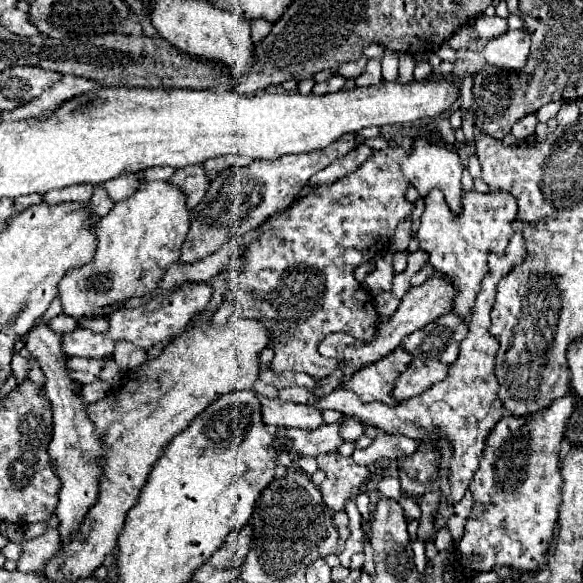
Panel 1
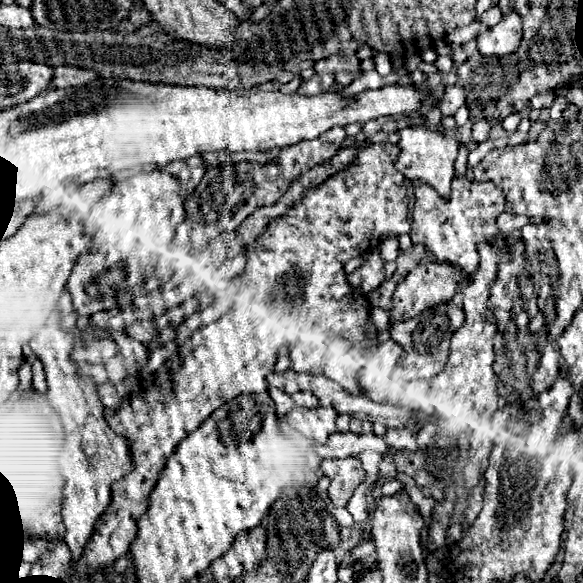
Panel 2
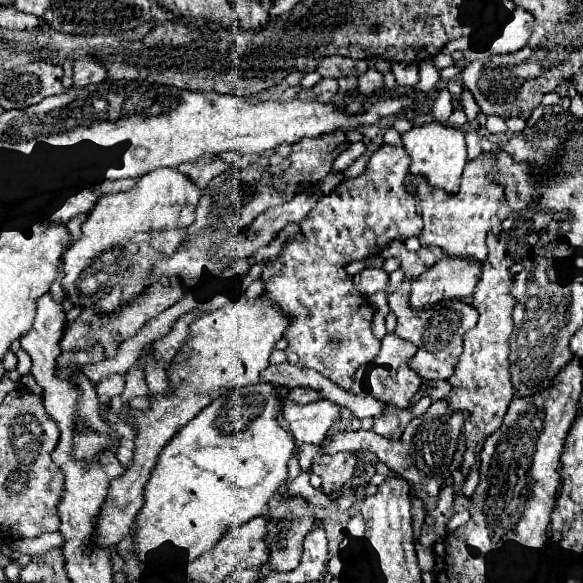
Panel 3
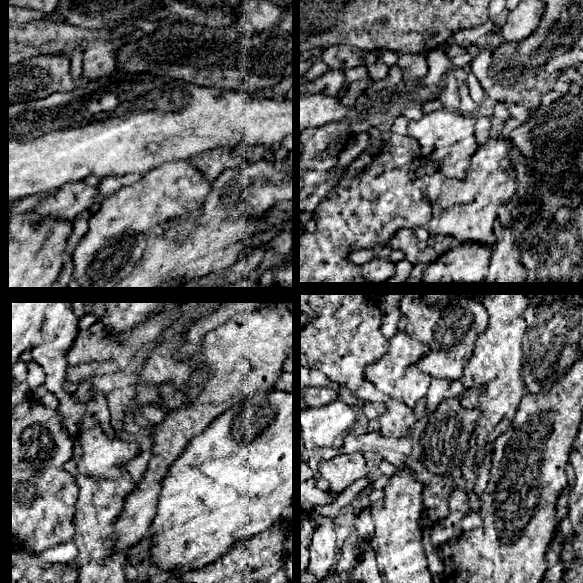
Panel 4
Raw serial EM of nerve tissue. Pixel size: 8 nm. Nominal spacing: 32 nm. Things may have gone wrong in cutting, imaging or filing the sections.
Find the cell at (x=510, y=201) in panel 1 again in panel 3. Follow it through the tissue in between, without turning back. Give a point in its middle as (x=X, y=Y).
(x=459, y=223)

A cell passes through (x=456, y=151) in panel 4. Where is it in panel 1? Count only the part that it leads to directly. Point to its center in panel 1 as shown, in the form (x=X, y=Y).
(x=430, y=166)

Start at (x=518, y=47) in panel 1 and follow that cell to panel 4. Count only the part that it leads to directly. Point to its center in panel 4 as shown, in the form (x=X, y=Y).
(x=522, y=22)

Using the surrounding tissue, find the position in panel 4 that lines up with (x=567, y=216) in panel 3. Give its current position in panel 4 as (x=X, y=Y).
(x=575, y=206)

